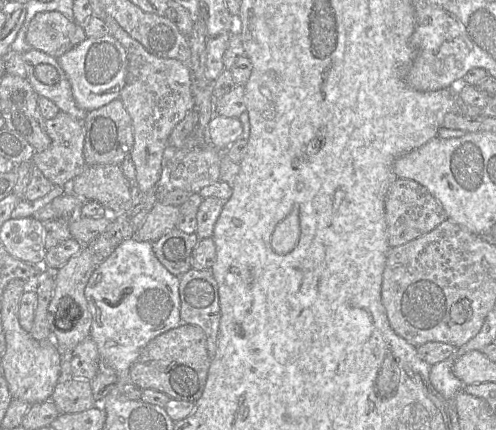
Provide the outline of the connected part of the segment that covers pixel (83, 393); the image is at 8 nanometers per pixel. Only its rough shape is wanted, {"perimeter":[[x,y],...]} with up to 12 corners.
{"perimeter":[[64,377],[51,399],[60,414],[96,404],[87,379]]}

